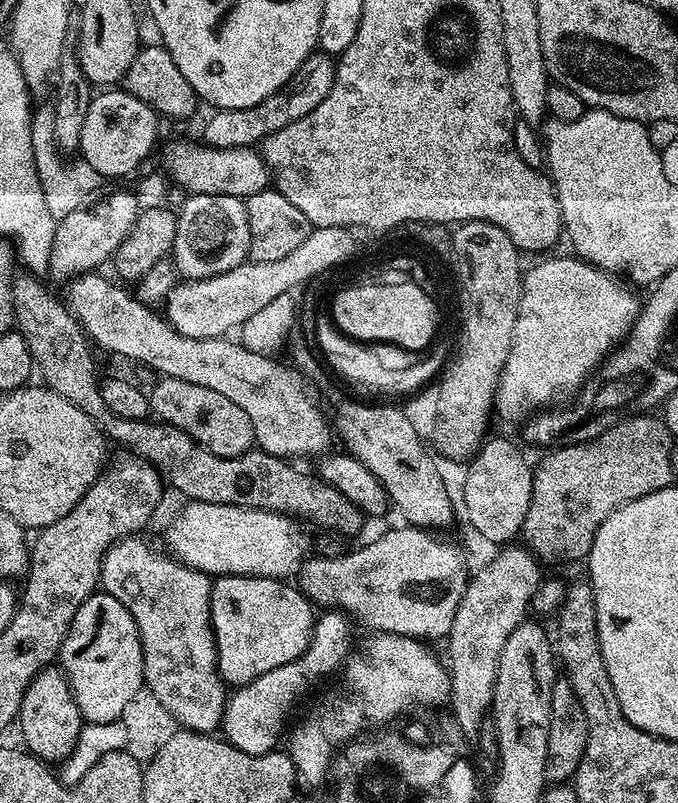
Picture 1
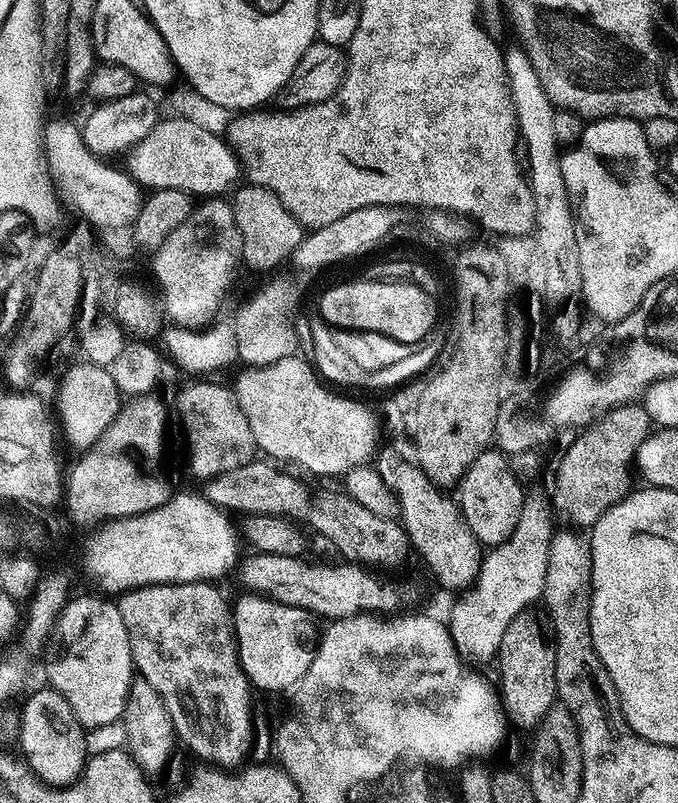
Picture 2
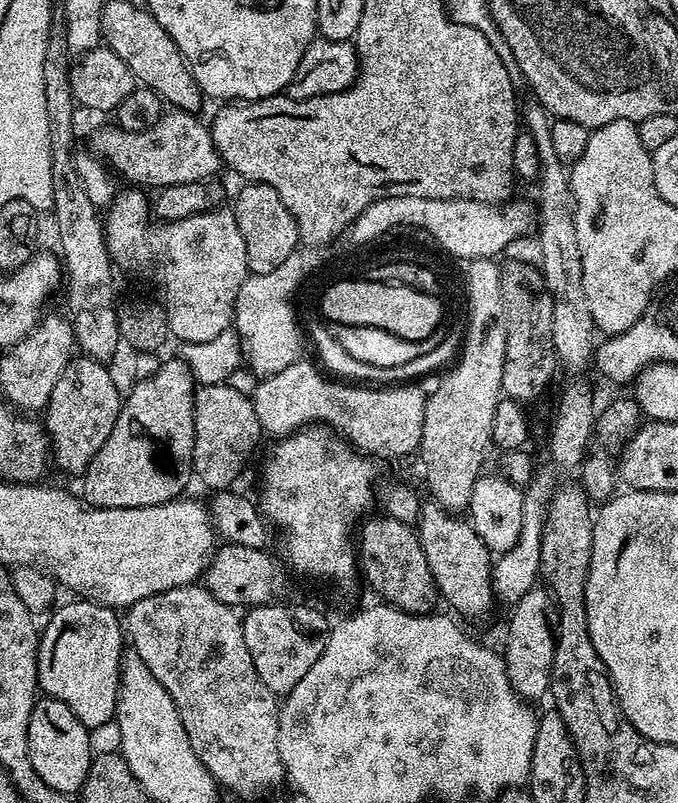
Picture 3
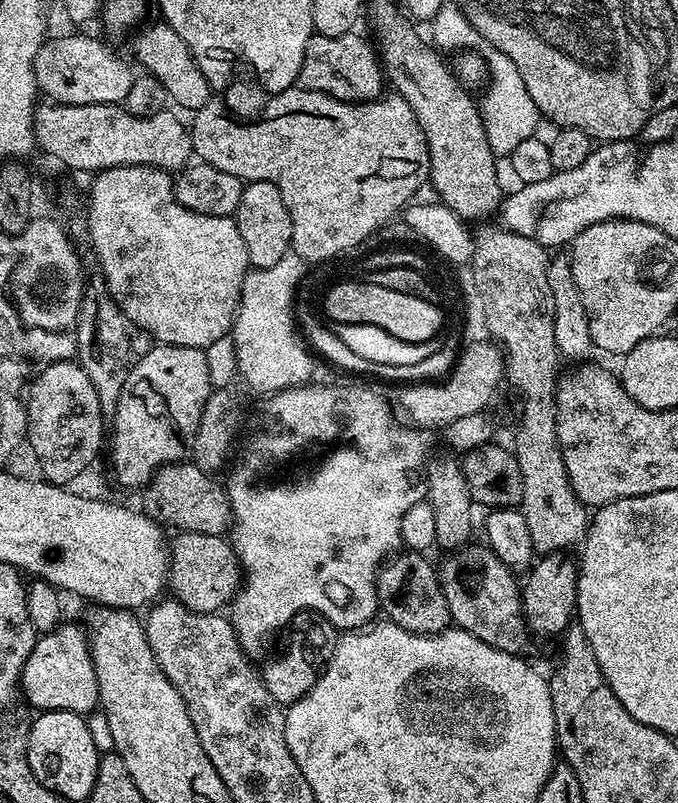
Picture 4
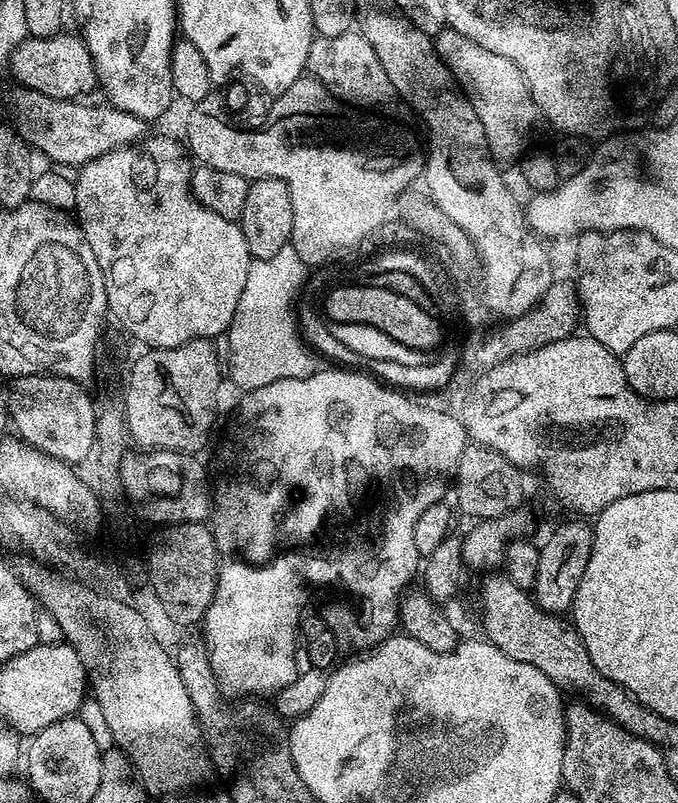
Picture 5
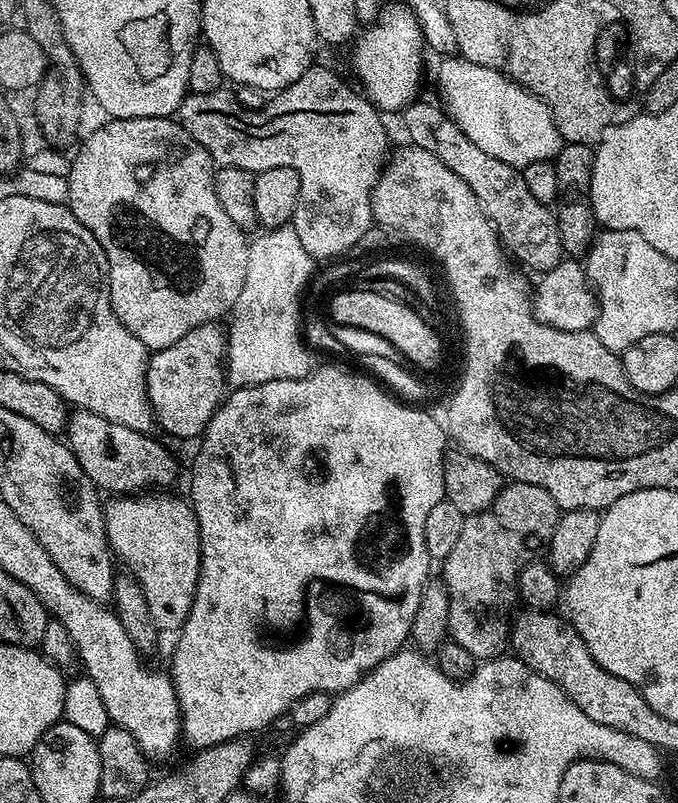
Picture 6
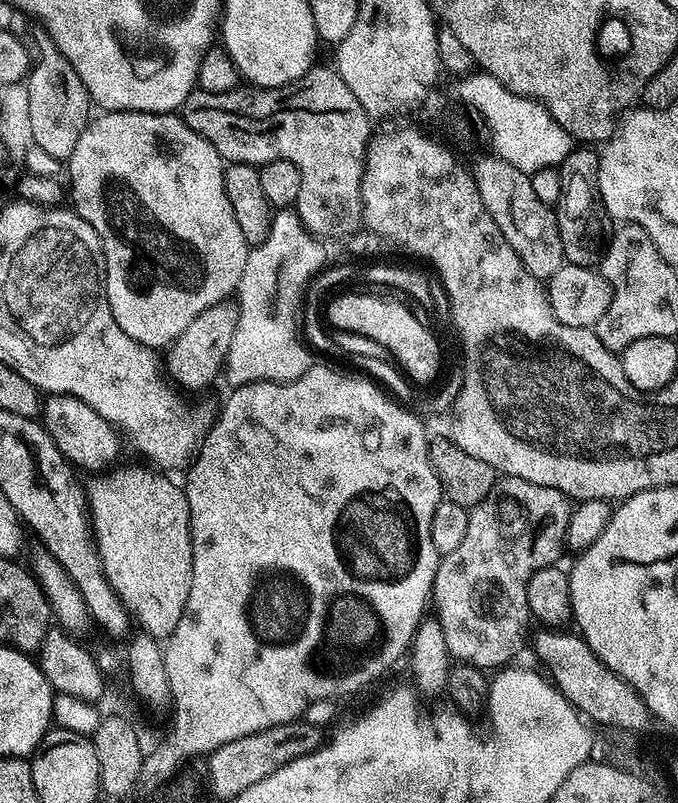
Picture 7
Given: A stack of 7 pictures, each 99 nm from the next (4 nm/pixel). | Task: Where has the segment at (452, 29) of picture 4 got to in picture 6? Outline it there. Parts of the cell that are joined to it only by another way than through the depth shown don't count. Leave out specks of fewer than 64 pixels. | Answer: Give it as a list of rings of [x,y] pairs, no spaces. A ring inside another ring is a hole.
[[[459,54],[443,57],[436,80],[444,94],[443,105],[453,122],[490,158],[524,169],[531,163],[555,161],[562,141],[558,126],[552,121],[552,110],[528,89],[516,83],[511,76],[478,66]]]

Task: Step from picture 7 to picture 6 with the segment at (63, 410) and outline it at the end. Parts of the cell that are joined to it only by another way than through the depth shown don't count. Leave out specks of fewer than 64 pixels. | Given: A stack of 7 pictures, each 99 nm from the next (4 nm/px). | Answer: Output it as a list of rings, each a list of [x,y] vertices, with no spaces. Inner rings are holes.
[[[87,410],[73,413],[66,420],[66,443],[97,489],[112,492],[108,494],[144,494],[155,489],[155,484],[160,490],[171,489],[168,487],[176,480],[176,460],[152,434],[130,430]]]

